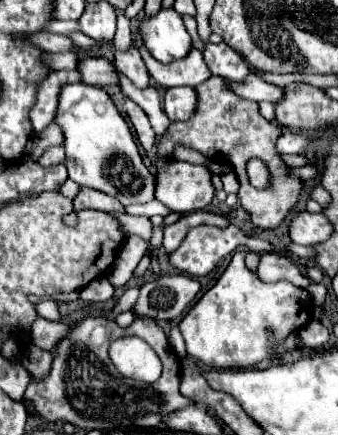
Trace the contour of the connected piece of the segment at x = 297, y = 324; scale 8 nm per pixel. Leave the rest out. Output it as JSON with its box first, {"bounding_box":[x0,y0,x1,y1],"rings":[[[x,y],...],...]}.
{"bounding_box":[178,251,314,369],"rings":[[[245,251],[233,254],[218,283],[200,297],[178,325],[188,355],[212,369],[246,369],[262,359],[270,359],[266,331],[274,329],[274,337],[284,339],[288,333],[302,329],[314,313],[312,299],[304,289],[288,281],[262,283],[256,273],[246,269],[246,254]]]}

